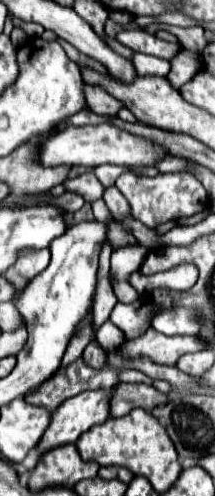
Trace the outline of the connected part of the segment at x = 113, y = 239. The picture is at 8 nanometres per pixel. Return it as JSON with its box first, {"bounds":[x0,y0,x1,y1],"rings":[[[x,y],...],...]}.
{"bounds":[107,222,131,246],"rings":[[[113,222],[111,226],[109,226],[109,232],[107,232],[107,238],[109,238],[109,242],[113,244],[113,246],[119,246],[123,240],[127,240],[131,236],[131,232],[129,230],[125,230],[125,226],[123,224],[119,224],[119,222]]]}

